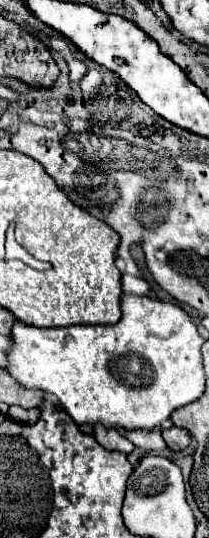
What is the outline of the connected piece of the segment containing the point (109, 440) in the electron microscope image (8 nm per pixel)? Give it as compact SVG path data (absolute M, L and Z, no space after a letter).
M94 427L94 437L108 451L120 451L126 455L134 451L134 445L126 437L122 437L118 431L106 431L104 427Z

